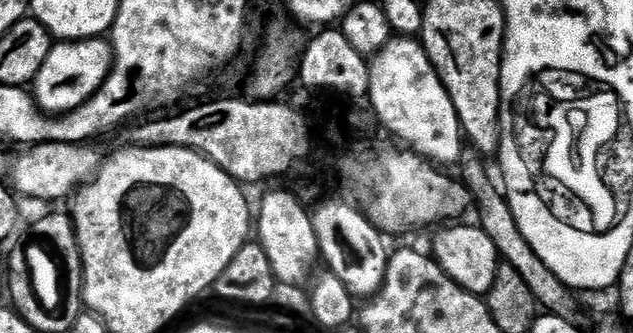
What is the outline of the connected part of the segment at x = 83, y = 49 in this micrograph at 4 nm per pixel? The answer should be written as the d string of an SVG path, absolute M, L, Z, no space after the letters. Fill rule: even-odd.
M102 37L63 40L52 45L49 60L41 64L41 72L33 83L33 97L47 112L66 112L85 104L103 86L113 65L110 41Z

